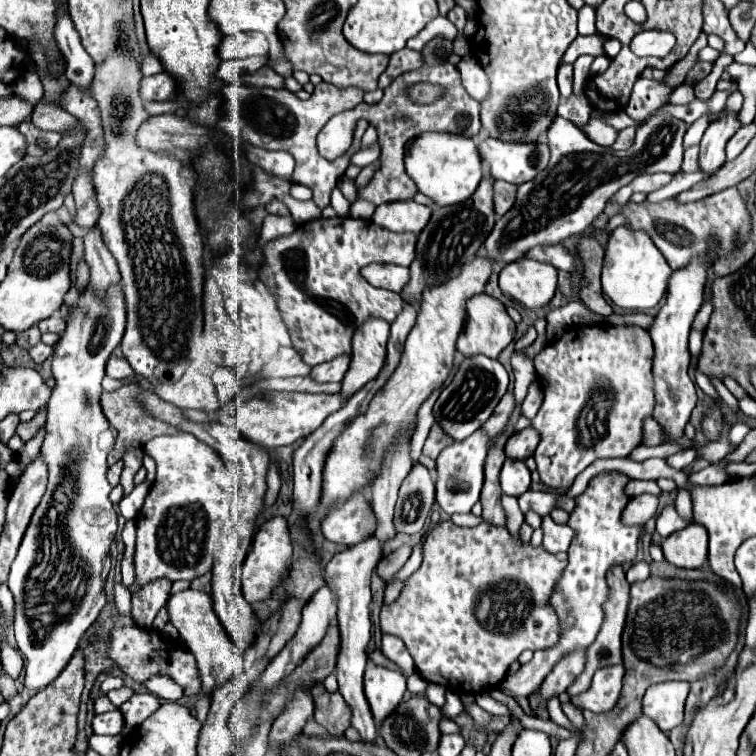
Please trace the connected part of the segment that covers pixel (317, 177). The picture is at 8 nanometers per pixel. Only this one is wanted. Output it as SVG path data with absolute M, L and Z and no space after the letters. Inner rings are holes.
M323 81L323 83L315 85L311 99L301 101L295 93L291 93L287 89L251 87L251 85L239 83L239 85L225 85L221 89L219 97L223 97L221 107L227 113L239 111L239 117L237 117L239 121L221 121L219 119L217 127L221 131L227 131L229 135L235 135L235 137L239 137L239 133L243 133L243 137L239 137L239 139L247 141L249 145L263 147L263 149L283 149L283 151L291 153L295 157L295 171L291 175L291 181L309 187L313 191L313 201L319 205L319 209L325 209L329 205L331 191L337 187L339 179L343 177L345 169L349 167L349 157L361 149L361 139L369 127L369 123L365 119L358 121L349 151L343 153L335 161L327 161L319 155L317 145L315 145L315 137L333 115L359 105L363 101L363 91L355 89L355 87L337 89L335 85L329 85Z

